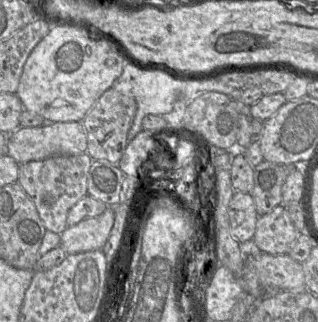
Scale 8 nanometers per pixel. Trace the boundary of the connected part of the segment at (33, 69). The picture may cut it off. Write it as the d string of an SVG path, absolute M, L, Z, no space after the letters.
M57 25L51 27L30 53L16 95L25 110L40 115L45 123L82 122L102 94L116 83L124 65L123 59L108 42L95 42L83 30Z

